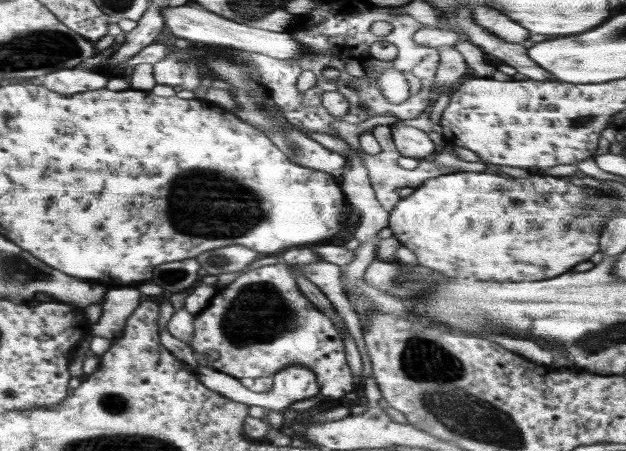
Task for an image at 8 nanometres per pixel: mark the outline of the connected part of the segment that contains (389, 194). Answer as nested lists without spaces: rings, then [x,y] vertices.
[[[377,125],[372,130],[374,137],[378,141],[381,152],[378,156],[368,156],[365,152],[362,153],[362,160],[364,166],[368,169],[369,179],[374,188],[376,198],[378,202],[384,207],[384,210],[390,212],[396,203],[400,201],[398,195],[398,188],[404,188],[404,186],[420,186],[423,182],[426,182],[428,178],[436,178],[436,176],[444,176],[444,174],[452,174],[454,170],[452,168],[438,168],[439,164],[434,160],[419,159],[419,165],[413,170],[408,170],[398,165],[398,158],[401,156],[400,152],[396,150],[395,142],[393,141],[392,128],[388,125]]]

